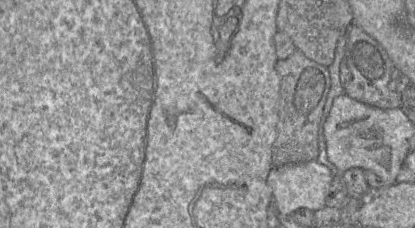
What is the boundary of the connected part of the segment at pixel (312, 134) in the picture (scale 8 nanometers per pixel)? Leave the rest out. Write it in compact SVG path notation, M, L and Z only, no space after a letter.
M296 49L286 59L276 62L280 77L280 109L278 135L272 146L273 167L316 160L319 155L318 128L331 85L328 67Z

